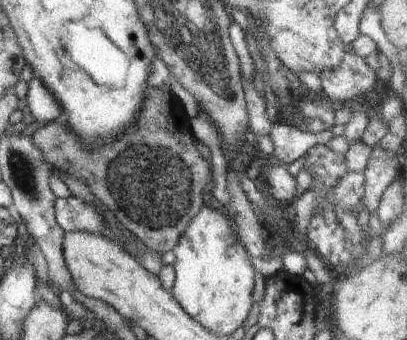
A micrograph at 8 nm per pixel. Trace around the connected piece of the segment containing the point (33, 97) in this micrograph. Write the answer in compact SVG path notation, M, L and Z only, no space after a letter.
M34 75L28 82L28 92L26 94L26 108L34 115L35 121L46 124L63 116L64 109L61 104L48 92L46 85Z

